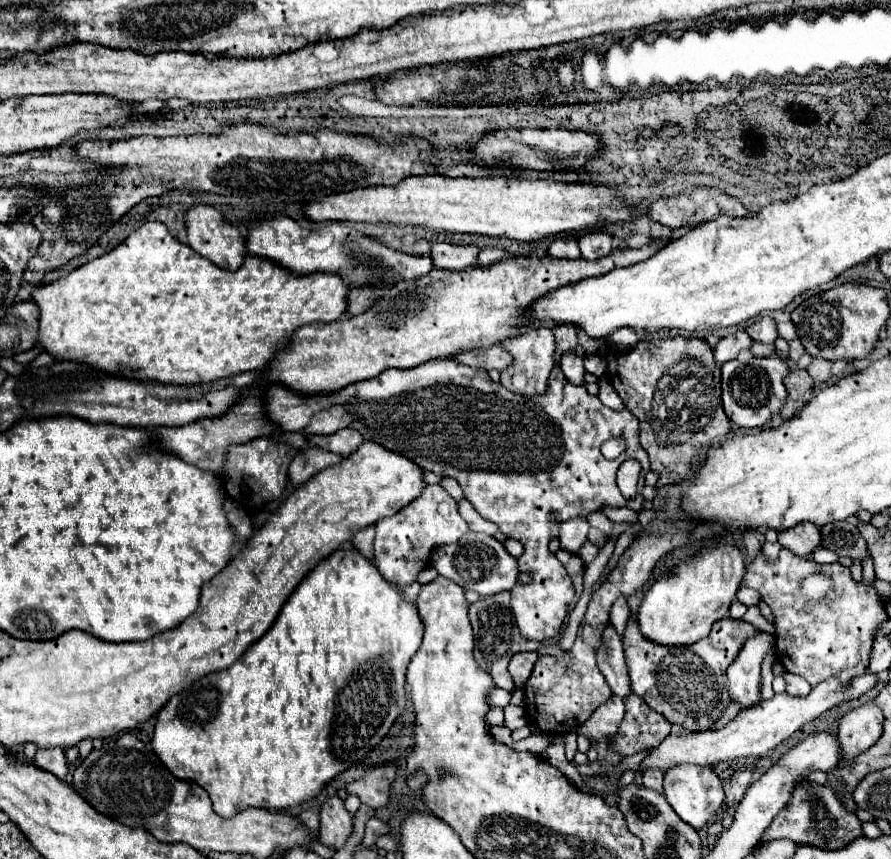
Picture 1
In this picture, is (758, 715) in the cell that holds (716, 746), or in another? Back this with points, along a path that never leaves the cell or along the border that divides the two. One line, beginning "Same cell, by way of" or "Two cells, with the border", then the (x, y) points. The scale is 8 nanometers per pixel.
Same cell, by way of (752, 728)

